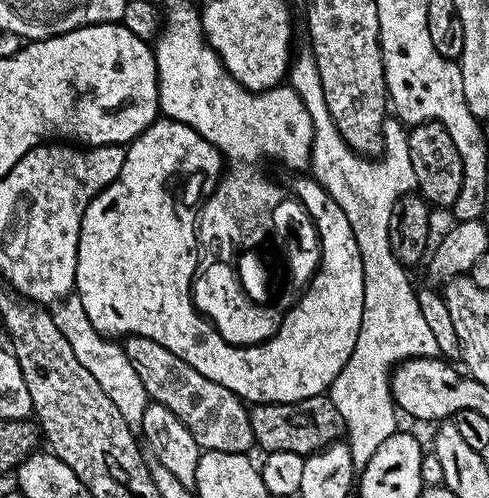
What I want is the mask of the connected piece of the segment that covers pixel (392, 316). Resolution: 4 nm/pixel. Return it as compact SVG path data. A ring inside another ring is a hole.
M303 49L299 55L297 52L293 56L292 66L288 71L288 83L302 98L312 117L314 140L310 150L309 174L329 193L332 201L336 201L336 205L344 209L344 217L348 217L348 225L352 225L356 245L364 261L364 313L360 321L360 333L352 349L352 357L348 357L344 369L340 369L328 392L332 405L340 409L340 417L345 434L348 436L354 466L361 469L368 465L368 461L372 461L372 453L376 453L376 449L380 449L380 445L384 445L384 441L388 441L388 437L392 437L400 427L398 423L400 415L396 410L394 395L390 392L390 376L394 368L405 359L432 359L439 354L435 336L430 326L427 326L427 322L424 321L423 314L420 313L416 287L410 284L410 279L406 276L409 275L407 268L398 264L388 245L388 217L392 213L392 205L396 205L401 195L411 194L418 186L416 173L412 170L412 157L408 153L410 132L405 126L402 128L394 117L387 118L382 127L380 154L377 157L363 157L346 144L344 137L340 137L332 121L332 113L328 113L328 105L324 101L324 89L320 81L320 73L316 69L313 51Z

